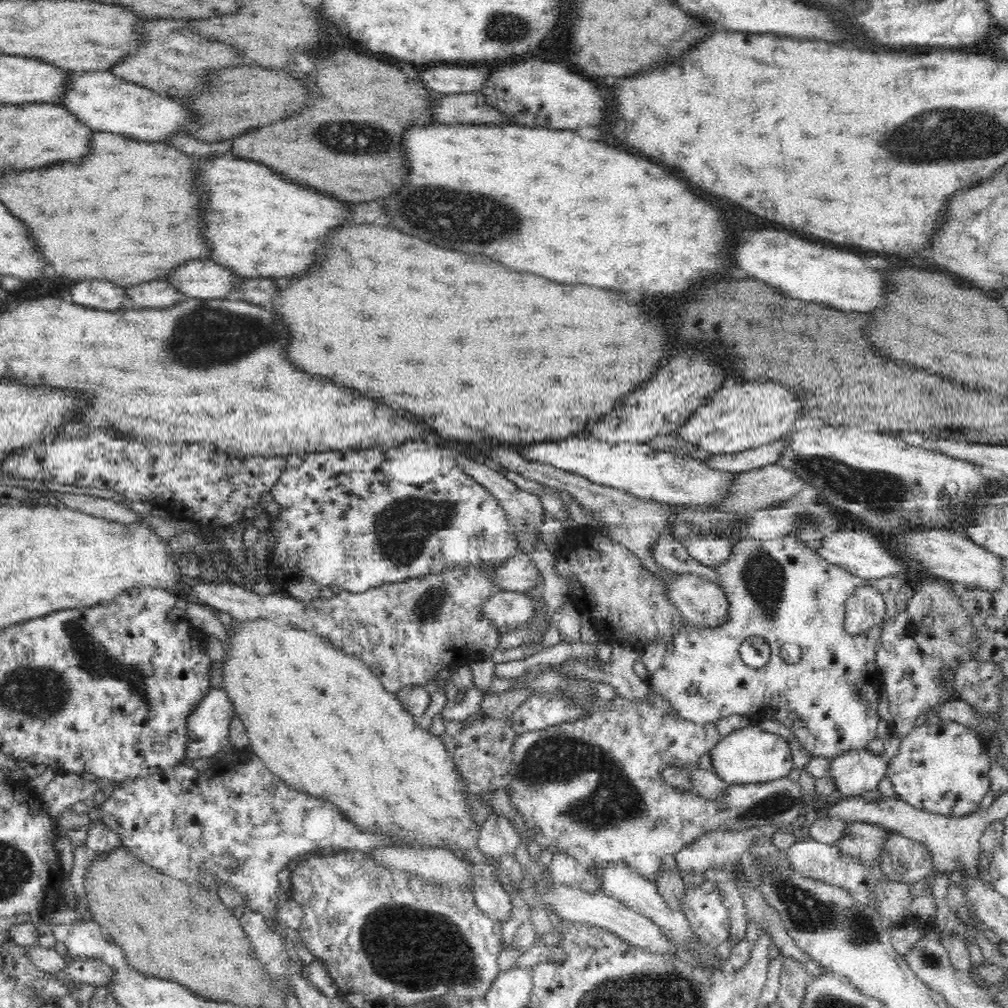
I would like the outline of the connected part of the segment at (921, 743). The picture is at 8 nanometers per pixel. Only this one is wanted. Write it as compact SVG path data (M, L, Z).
M945 720L938 726L928 724L916 726L908 736L901 739L899 752L890 760L891 772L887 775L893 783L897 797L917 809L942 816L962 818L962 816L980 811L980 802L990 792L990 786L992 786L992 778L990 778L992 760L990 758L994 756L990 752L990 747L993 746L993 742L987 742L976 732L970 732L970 729L966 724Z

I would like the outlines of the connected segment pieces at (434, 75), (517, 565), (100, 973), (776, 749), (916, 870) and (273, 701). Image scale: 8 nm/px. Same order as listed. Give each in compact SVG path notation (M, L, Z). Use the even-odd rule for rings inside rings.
M441 65L416 71L414 77L422 79L426 87L439 94L472 94L484 90L486 82L492 78L492 70Z
M516 552L514 556L510 557L496 572L492 572L492 577L496 577L498 585L502 585L504 591L518 591L528 592L532 588L543 588L544 577L538 566L534 563L532 558L529 558L526 553Z
M90 957L74 958L74 962L70 962L60 972L64 978L72 980L75 987L82 983L106 987L114 982L116 976L116 969L104 959Z
M752 724L725 736L710 754L712 768L730 785L764 783L785 778L793 770L792 748L788 740Z
M894 832L886 838L886 841L884 853L876 862L882 865L884 873L890 880L905 880L915 883L935 872L932 852L924 842L918 842Z
M271 620L233 621L232 630L228 630L228 636L221 638L221 640L227 653L222 666L221 688L228 691L235 706L235 714L245 726L254 754L264 761L268 769L288 787L335 804L341 814L364 834L379 834L397 842L398 845L448 851L463 850L468 856L475 856L478 853L481 827L476 822L476 814L474 814L470 798L468 798L470 794L468 794L467 778L456 769L453 754L449 752L445 743L438 736L433 736L430 730L420 726L419 720L414 714L405 708L404 703L398 699L395 693L391 693L384 687L380 677L376 676L376 673L364 661L357 656L345 653L342 649L337 649L324 637L312 631L298 630L295 627Z

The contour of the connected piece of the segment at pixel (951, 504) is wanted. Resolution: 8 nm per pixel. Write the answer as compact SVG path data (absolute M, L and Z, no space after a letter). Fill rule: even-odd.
M820 424L819 427L790 432L785 438L790 448L776 463L812 481L812 486L818 490L818 498L824 499L824 502L860 516L868 526L874 530L884 530L884 534L920 528L920 510L922 530L961 530L967 523L975 522L976 504L982 500L982 496L993 492L992 488L1000 488L1000 478L996 480L994 476L986 476L984 466L980 464L972 464L972 461L958 459L936 449L910 444L902 438L886 436L882 432L861 430L855 426Z

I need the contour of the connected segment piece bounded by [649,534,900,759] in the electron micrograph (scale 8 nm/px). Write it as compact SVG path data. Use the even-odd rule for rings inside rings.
M794 534L778 539L744 538L736 546L736 556L715 568L720 575L720 586L730 601L728 622L716 629L699 629L696 626L682 628L674 636L674 642L666 646L662 664L650 676L649 685L656 689L656 693L662 693L668 701L672 701L681 718L699 724L745 714L756 722L765 718L775 719L794 732L806 753L812 757L840 759L848 752L868 749L881 723L878 706L883 680L876 666L881 632L878 628L872 628L862 636L846 634L843 623L845 602L854 596L856 588L871 584L885 600L886 617L893 617L898 610L898 579L886 577L868 580L856 576L840 565L830 563ZM750 636L761 636L771 648L770 660L763 667L747 666L740 659L739 648ZM788 643L800 645L804 651L798 664L786 664L779 657L780 647Z

